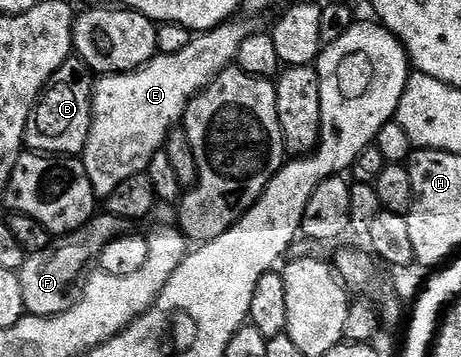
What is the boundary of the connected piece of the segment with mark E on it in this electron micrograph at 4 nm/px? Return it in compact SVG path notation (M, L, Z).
M229 19L214 30L201 32L193 36L188 46L177 54L160 53L150 63L146 63L135 73L123 75L104 75L95 82L92 103L92 126L88 142L82 154L86 175L94 187L97 198L103 199L130 175L147 170L150 159L164 148L168 134L183 122L188 103L201 92L203 86L209 85L223 69L229 68L238 55L238 47L254 32L254 25L248 19Z

